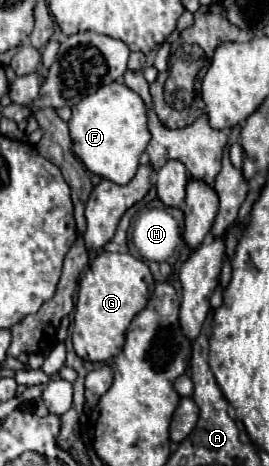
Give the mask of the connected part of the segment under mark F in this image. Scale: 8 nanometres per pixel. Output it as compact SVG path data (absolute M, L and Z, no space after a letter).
M124 83L104 85L96 93L84 97L74 105L68 127L74 153L82 159L88 171L118 185L126 185L136 175L140 155L150 141L150 131L146 127L146 107L142 97L132 89L126 89Z

